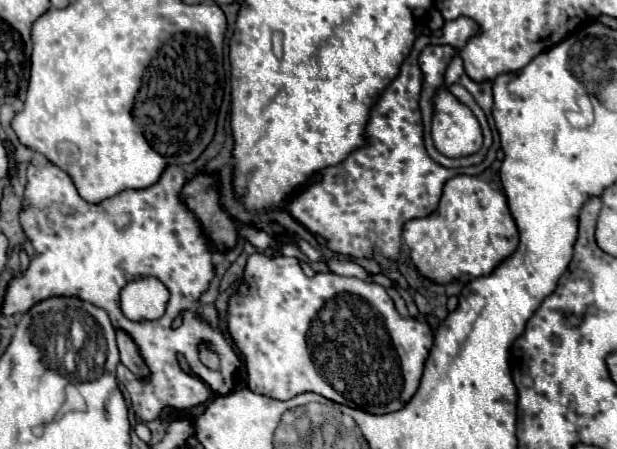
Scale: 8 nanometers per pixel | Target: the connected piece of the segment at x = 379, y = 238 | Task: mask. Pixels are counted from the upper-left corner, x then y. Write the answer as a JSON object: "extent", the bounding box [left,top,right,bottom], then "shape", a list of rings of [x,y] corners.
{"extent":[288,16,480,262],"shape":[[[466,16],[446,22],[442,36],[420,36],[404,60],[398,78],[384,90],[376,108],[372,108],[370,122],[366,126],[368,144],[354,150],[342,164],[326,168],[322,180],[308,186],[304,192],[288,202],[288,212],[312,232],[318,232],[326,240],[326,248],[332,252],[346,252],[348,256],[372,256],[378,248],[384,258],[396,262],[402,248],[402,226],[412,218],[428,216],[436,210],[442,186],[448,178],[462,174],[460,170],[444,168],[436,164],[424,146],[422,114],[418,108],[422,70],[418,66],[420,48],[428,44],[450,44],[464,48],[464,44],[480,34],[480,26]]]}

